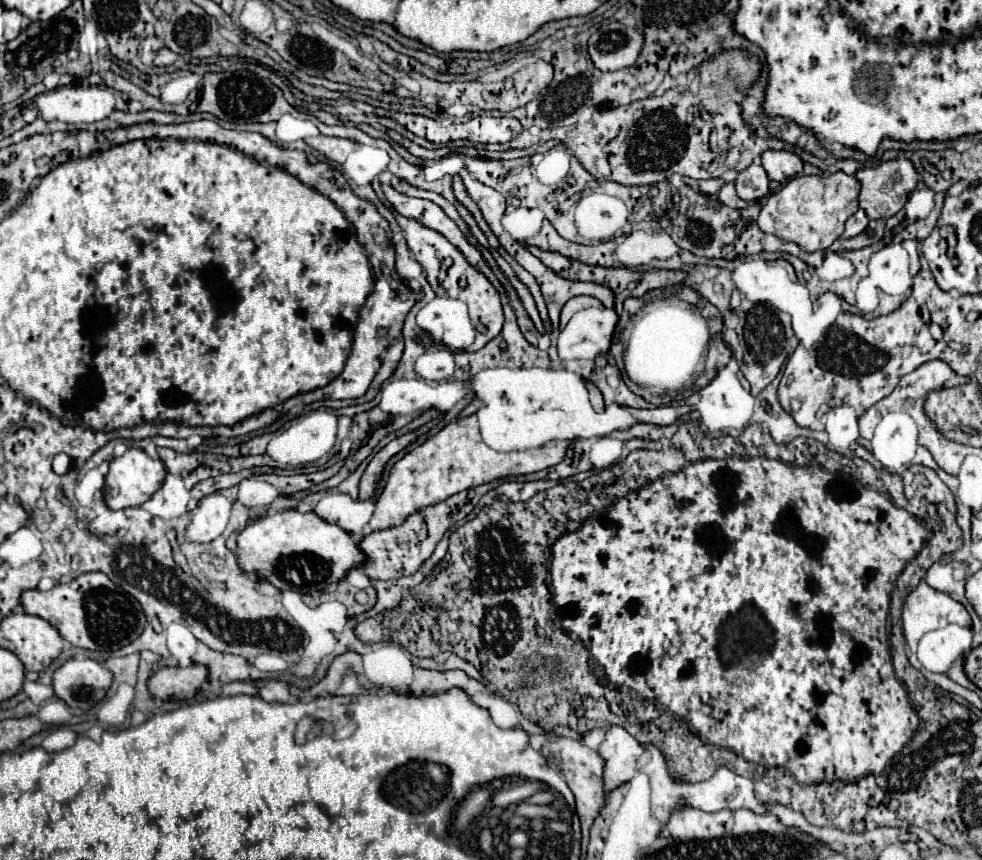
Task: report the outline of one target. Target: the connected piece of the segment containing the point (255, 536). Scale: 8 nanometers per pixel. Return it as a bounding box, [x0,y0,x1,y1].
[236,509,366,591]

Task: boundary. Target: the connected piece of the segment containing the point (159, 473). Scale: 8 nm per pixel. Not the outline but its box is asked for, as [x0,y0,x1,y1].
[104,447,166,509]

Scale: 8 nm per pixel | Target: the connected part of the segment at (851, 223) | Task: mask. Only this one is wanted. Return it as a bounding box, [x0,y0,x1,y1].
[842,209,868,239]

